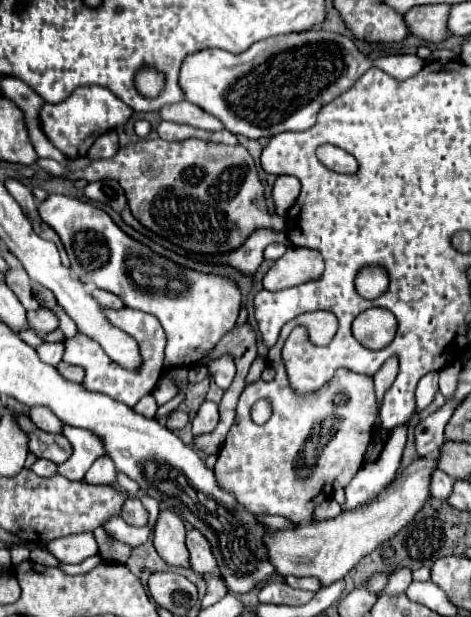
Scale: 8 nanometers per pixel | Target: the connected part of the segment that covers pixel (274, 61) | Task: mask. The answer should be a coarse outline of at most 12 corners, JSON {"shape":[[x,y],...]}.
{"shape":[[312,29],[182,61],[186,101],[234,135],[310,129],[370,67],[370,59]]}

